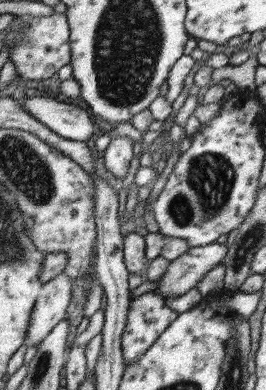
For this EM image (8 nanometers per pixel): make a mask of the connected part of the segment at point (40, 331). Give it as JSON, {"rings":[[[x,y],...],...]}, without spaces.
{"rings":[[[59,274],[43,283],[43,290],[33,306],[31,322],[27,327],[25,343],[28,347],[37,347],[53,327],[66,318],[72,290],[73,280],[66,274]]]}

